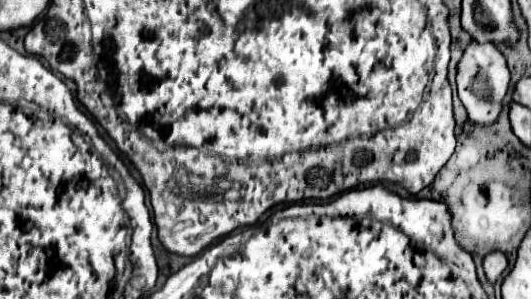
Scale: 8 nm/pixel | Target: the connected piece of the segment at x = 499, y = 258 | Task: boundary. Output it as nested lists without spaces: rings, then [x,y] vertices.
[[[493,251],[493,253],[489,253],[489,255],[483,259],[483,267],[485,267],[487,281],[489,281],[489,283],[495,283],[495,281],[503,275],[503,271],[507,269],[507,259],[505,259],[503,253]]]

